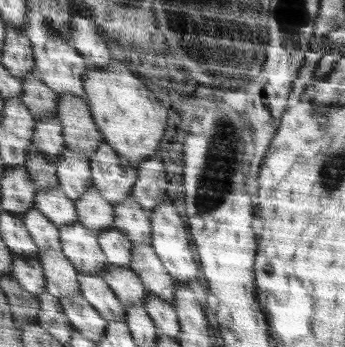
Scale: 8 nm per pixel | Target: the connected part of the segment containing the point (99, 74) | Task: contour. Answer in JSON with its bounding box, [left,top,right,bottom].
[84,61,167,167]

